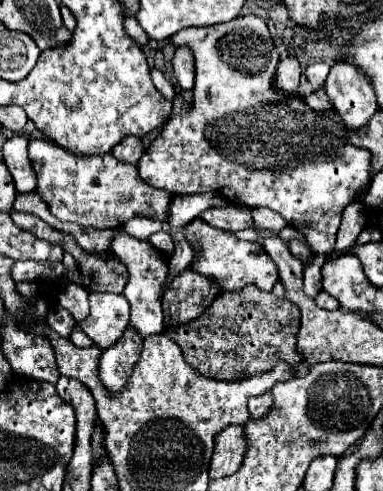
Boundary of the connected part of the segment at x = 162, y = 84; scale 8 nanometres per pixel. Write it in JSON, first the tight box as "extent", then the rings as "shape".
{"extent":[152,68,176,100],"shape":[[[156,68],[152,70],[152,80],[154,80],[154,86],[158,88],[158,92],[160,92],[166,100],[174,100],[174,96],[176,96],[176,94],[174,94],[174,86],[162,76],[160,70],[156,70]]]}

